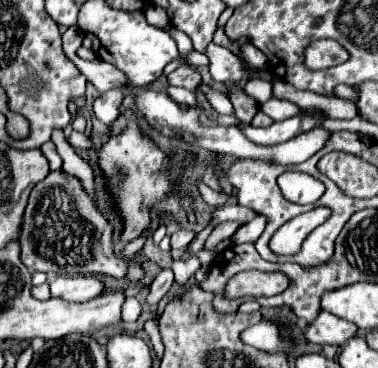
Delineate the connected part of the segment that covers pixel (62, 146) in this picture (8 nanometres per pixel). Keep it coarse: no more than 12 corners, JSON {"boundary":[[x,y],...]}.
{"boundary":[[62,131],[52,141],[62,157],[62,169],[76,175],[94,197],[90,165],[66,143]]}

